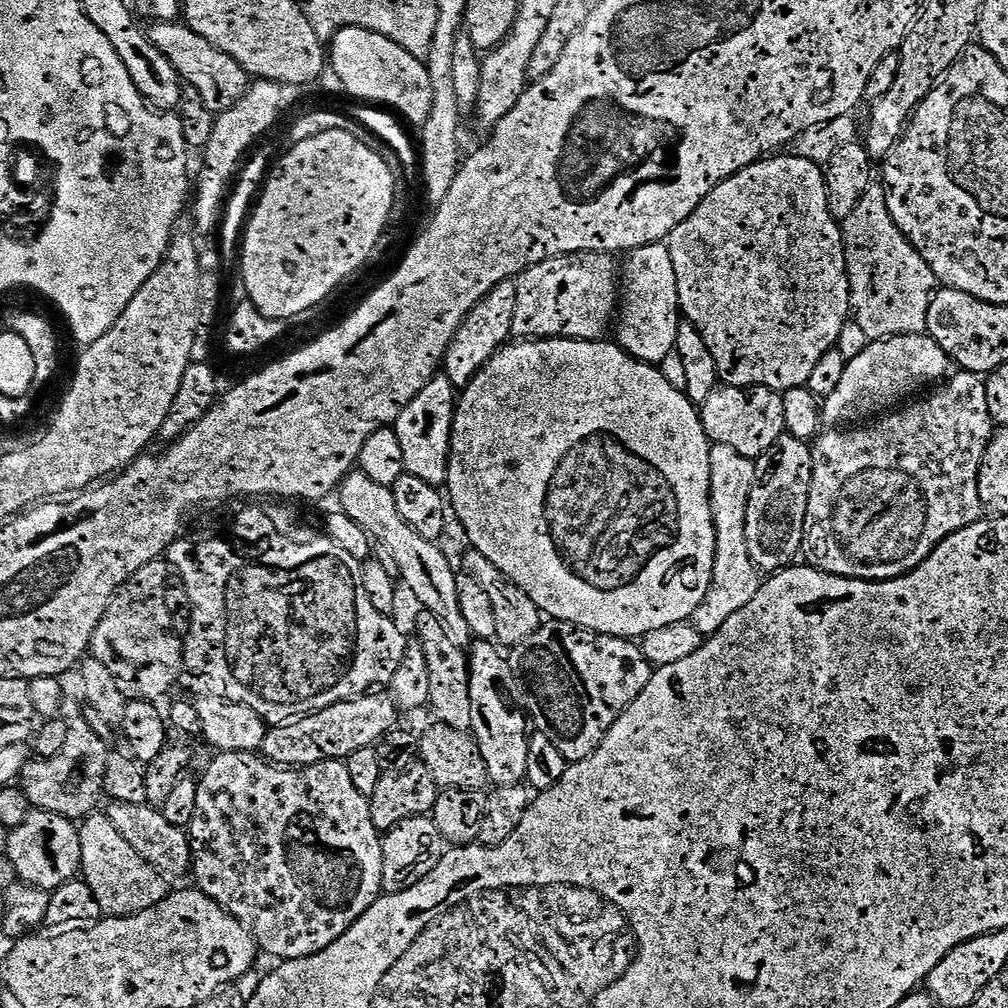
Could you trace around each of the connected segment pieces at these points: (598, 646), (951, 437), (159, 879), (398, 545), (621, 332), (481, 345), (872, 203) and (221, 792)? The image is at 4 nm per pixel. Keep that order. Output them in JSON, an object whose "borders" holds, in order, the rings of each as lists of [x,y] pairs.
{"borders":[[[[565,620],[541,623],[537,632],[511,652],[511,667],[532,699],[530,720],[535,731],[546,734],[569,762],[583,762],[598,750],[610,726],[646,690],[654,671],[631,639],[603,636]]],[[[960,370],[929,392],[925,400],[917,399],[912,402],[917,404],[909,403],[867,426],[817,435],[811,445],[812,481],[802,537],[807,567],[851,580],[886,580],[901,575],[902,569],[918,567],[950,533],[981,519],[976,476],[994,431],[985,377]]],[[[96,810],[83,817],[78,831],[82,850],[82,878],[90,890],[94,890],[94,898],[105,917],[134,916],[142,910],[153,908],[168,897],[169,877],[146,862],[146,858],[142,858],[142,854],[138,854],[138,850],[134,850],[134,846],[130,846],[130,842],[126,842],[118,830],[114,830],[114,822],[110,822],[103,811]]],[[[353,470],[340,481],[338,497],[340,496],[339,511],[344,512],[362,530],[368,533],[373,541],[376,540],[385,549],[387,555],[394,558],[400,567],[399,579],[416,595],[416,600],[423,611],[432,612],[438,622],[446,630],[446,634],[461,646],[467,645],[470,633],[466,626],[466,618],[462,618],[462,606],[458,606],[458,586],[456,585],[457,569],[452,569],[448,556],[439,547],[439,543],[422,538],[422,534],[414,534],[410,526],[406,526],[406,518],[398,514],[398,506],[394,506],[394,494],[391,488],[366,478],[366,474]]],[[[664,242],[647,244],[627,253],[623,260],[622,271],[618,276],[618,323],[615,325],[615,343],[644,364],[663,365],[663,360],[675,353],[678,326],[682,323],[678,278],[674,274],[670,250]]],[[[510,279],[498,282],[494,290],[490,290],[490,294],[486,294],[468,311],[462,326],[458,326],[442,361],[443,375],[450,378],[450,382],[457,390],[463,390],[482,371],[486,362],[490,362],[492,355],[509,343],[512,336],[514,309],[517,306],[516,282],[515,279]]],[[[869,186],[866,194],[858,198],[858,206],[850,210],[850,218],[842,221],[842,231],[844,257],[848,267],[848,281],[852,295],[851,315],[861,333],[869,341],[884,340],[887,336],[927,333],[928,307],[937,291],[938,281],[936,275],[930,270],[930,266],[926,266],[926,262],[918,254],[918,250],[914,250],[911,242],[900,233],[894,218],[890,218],[883,187]]],[[[222,752],[213,755],[213,760],[209,762],[208,769],[204,773],[199,773],[196,789],[198,790],[198,798],[194,802],[194,818],[190,825],[190,843],[192,845],[192,863],[190,865],[191,875],[196,875],[194,881],[195,887],[201,892],[205,892],[209,899],[218,902],[226,912],[234,917],[234,919],[243,926],[243,928],[250,933],[253,942],[261,953],[264,952],[268,956],[277,956],[277,961],[283,962],[285,960],[297,960],[298,958],[306,958],[318,954],[322,950],[326,950],[326,946],[330,946],[338,938],[342,938],[342,934],[346,932],[348,927],[368,909],[372,903],[377,900],[382,892],[382,850],[384,849],[382,843],[382,834],[374,826],[372,821],[372,805],[369,797],[363,796],[362,793],[354,786],[354,782],[350,782],[350,770],[344,760],[321,760],[319,764],[310,764],[307,766],[277,766],[264,759],[263,755],[256,752]]]]}

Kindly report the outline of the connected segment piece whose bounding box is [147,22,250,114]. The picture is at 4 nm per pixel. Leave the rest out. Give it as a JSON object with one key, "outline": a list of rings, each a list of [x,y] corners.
{"outline":[[[156,22],[147,29],[150,42],[162,50],[162,54],[174,66],[181,81],[188,84],[200,95],[200,100],[212,111],[219,114],[230,110],[248,92],[250,77],[248,71],[241,64],[234,62],[230,54],[218,50],[206,38],[194,34],[188,25],[183,22]]]}

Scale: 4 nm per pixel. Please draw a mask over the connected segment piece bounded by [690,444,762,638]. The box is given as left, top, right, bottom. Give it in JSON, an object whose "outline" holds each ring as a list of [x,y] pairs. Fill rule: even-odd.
{"outline":[[[712,444],[709,464],[709,486],[712,525],[715,528],[715,556],[712,566],[712,581],[708,593],[692,615],[690,623],[707,638],[724,625],[730,614],[738,614],[758,594],[762,580],[758,569],[748,558],[748,553],[738,550],[744,539],[744,522],[750,486],[754,482],[755,463],[749,457],[730,450],[730,446]],[[737,548],[737,552],[736,552]],[[757,576],[757,577],[756,577]]]}

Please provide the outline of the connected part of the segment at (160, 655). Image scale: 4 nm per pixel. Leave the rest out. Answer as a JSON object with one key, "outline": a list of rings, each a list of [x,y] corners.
{"outline":[[[163,559],[146,562],[116,590],[92,635],[90,654],[110,670],[129,700],[152,700],[179,681],[184,662],[181,637],[172,633],[172,612],[164,597],[168,568]]]}

